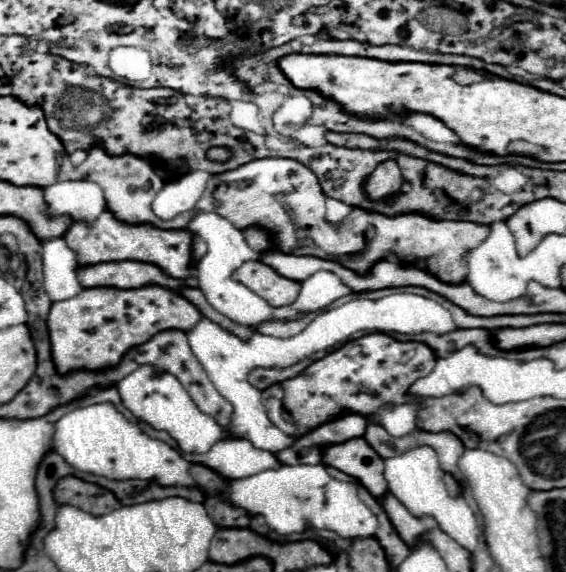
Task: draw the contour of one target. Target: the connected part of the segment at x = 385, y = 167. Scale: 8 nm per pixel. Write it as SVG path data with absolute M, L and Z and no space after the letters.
M396 160L382 162L370 180L366 180L368 196L390 196L390 192L398 192L402 186L402 174Z

